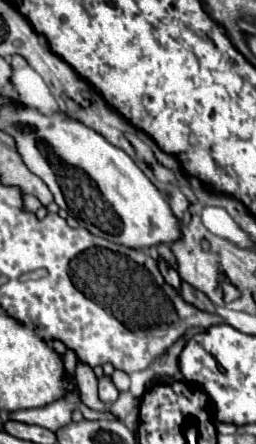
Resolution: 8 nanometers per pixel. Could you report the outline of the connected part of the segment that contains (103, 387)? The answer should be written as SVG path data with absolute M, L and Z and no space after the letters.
M102 374L100 376L100 380L98 380L98 394L100 394L100 400L102 402L108 402L108 400L116 400L118 398L118 390L116 390L116 386L114 386L114 382L112 382L112 376L108 376L108 374Z

